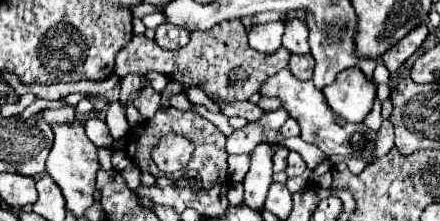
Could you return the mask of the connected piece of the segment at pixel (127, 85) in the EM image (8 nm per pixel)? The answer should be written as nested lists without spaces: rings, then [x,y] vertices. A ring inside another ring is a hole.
[[[127,75],[121,83],[121,95],[119,95],[119,101],[121,103],[127,103],[129,95],[135,91],[135,89],[143,89],[145,85],[145,77],[139,77],[139,75]]]

